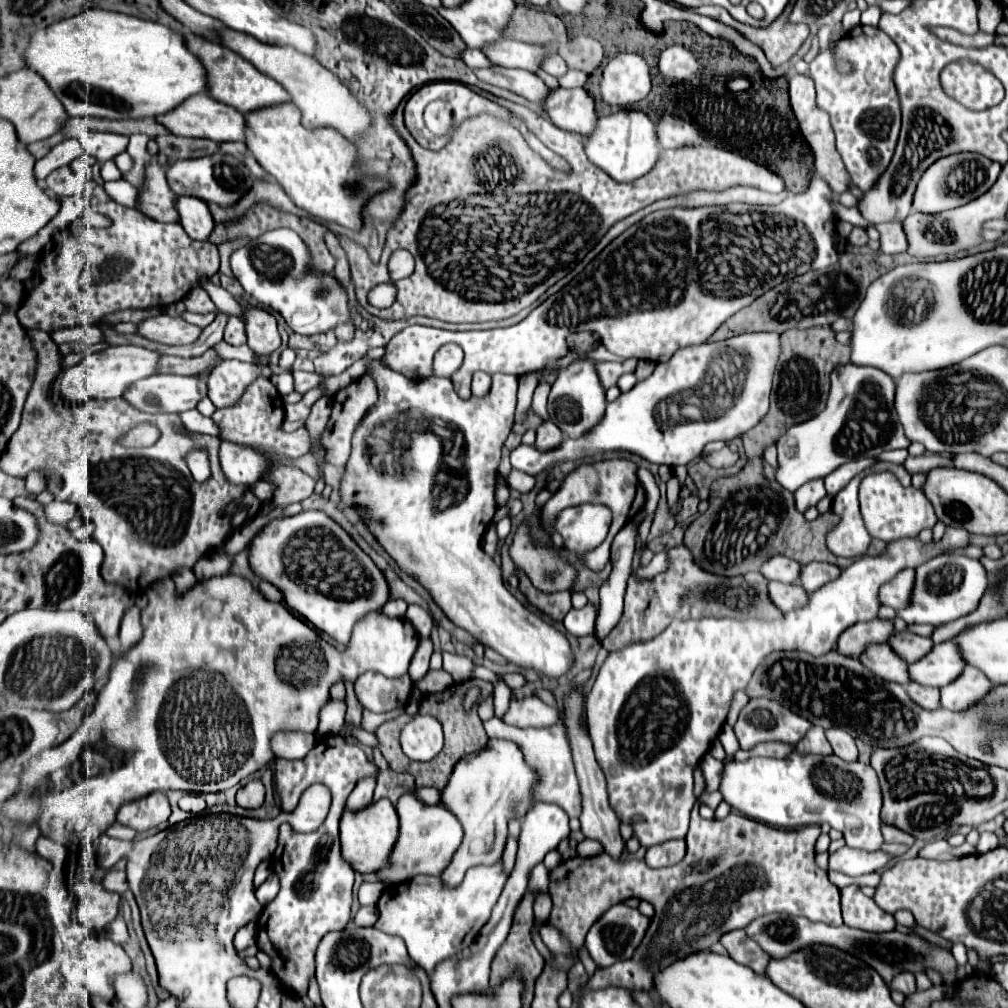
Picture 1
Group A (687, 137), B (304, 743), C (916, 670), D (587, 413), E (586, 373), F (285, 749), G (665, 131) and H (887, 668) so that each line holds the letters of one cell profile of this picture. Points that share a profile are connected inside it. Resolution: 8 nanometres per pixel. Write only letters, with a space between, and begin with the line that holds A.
A G
B F
C
D E
H

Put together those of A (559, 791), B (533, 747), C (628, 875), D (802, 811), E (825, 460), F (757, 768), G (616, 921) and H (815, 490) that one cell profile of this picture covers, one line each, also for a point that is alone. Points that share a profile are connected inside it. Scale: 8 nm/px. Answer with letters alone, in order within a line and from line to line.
A B
C
D F
E
G
H

